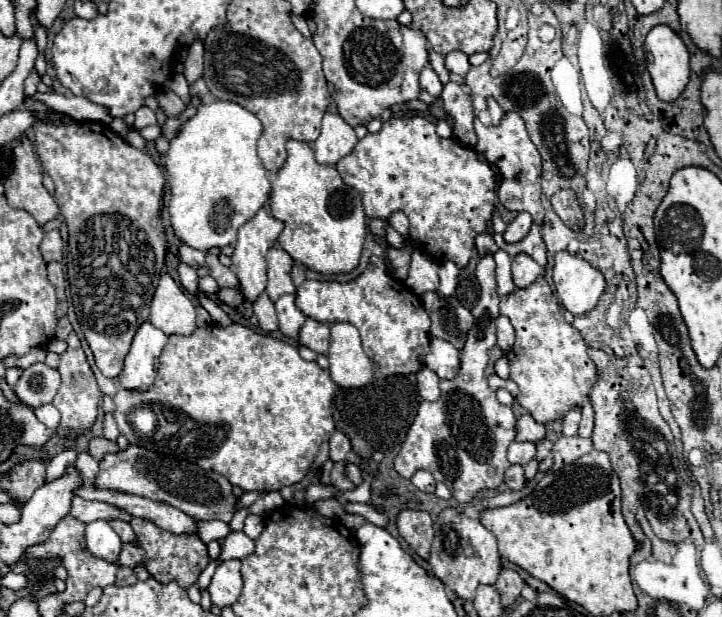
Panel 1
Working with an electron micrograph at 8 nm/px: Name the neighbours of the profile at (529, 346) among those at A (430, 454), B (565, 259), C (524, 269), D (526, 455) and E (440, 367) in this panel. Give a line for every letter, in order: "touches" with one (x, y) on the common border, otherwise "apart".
A: touches (498, 306)
B: touches (557, 298)
C: touches (529, 284)
D: apart
E: apart

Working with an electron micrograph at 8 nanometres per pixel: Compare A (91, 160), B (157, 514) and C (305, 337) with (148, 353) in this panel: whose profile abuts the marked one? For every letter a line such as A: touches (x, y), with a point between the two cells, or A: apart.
A: touches (129, 348)
B: apart
C: apart

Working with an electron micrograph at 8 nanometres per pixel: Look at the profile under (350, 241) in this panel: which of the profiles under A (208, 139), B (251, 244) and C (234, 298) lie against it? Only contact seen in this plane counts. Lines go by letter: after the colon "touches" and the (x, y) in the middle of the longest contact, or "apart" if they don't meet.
A: touches (270, 186)
B: touches (277, 219)
C: apart

